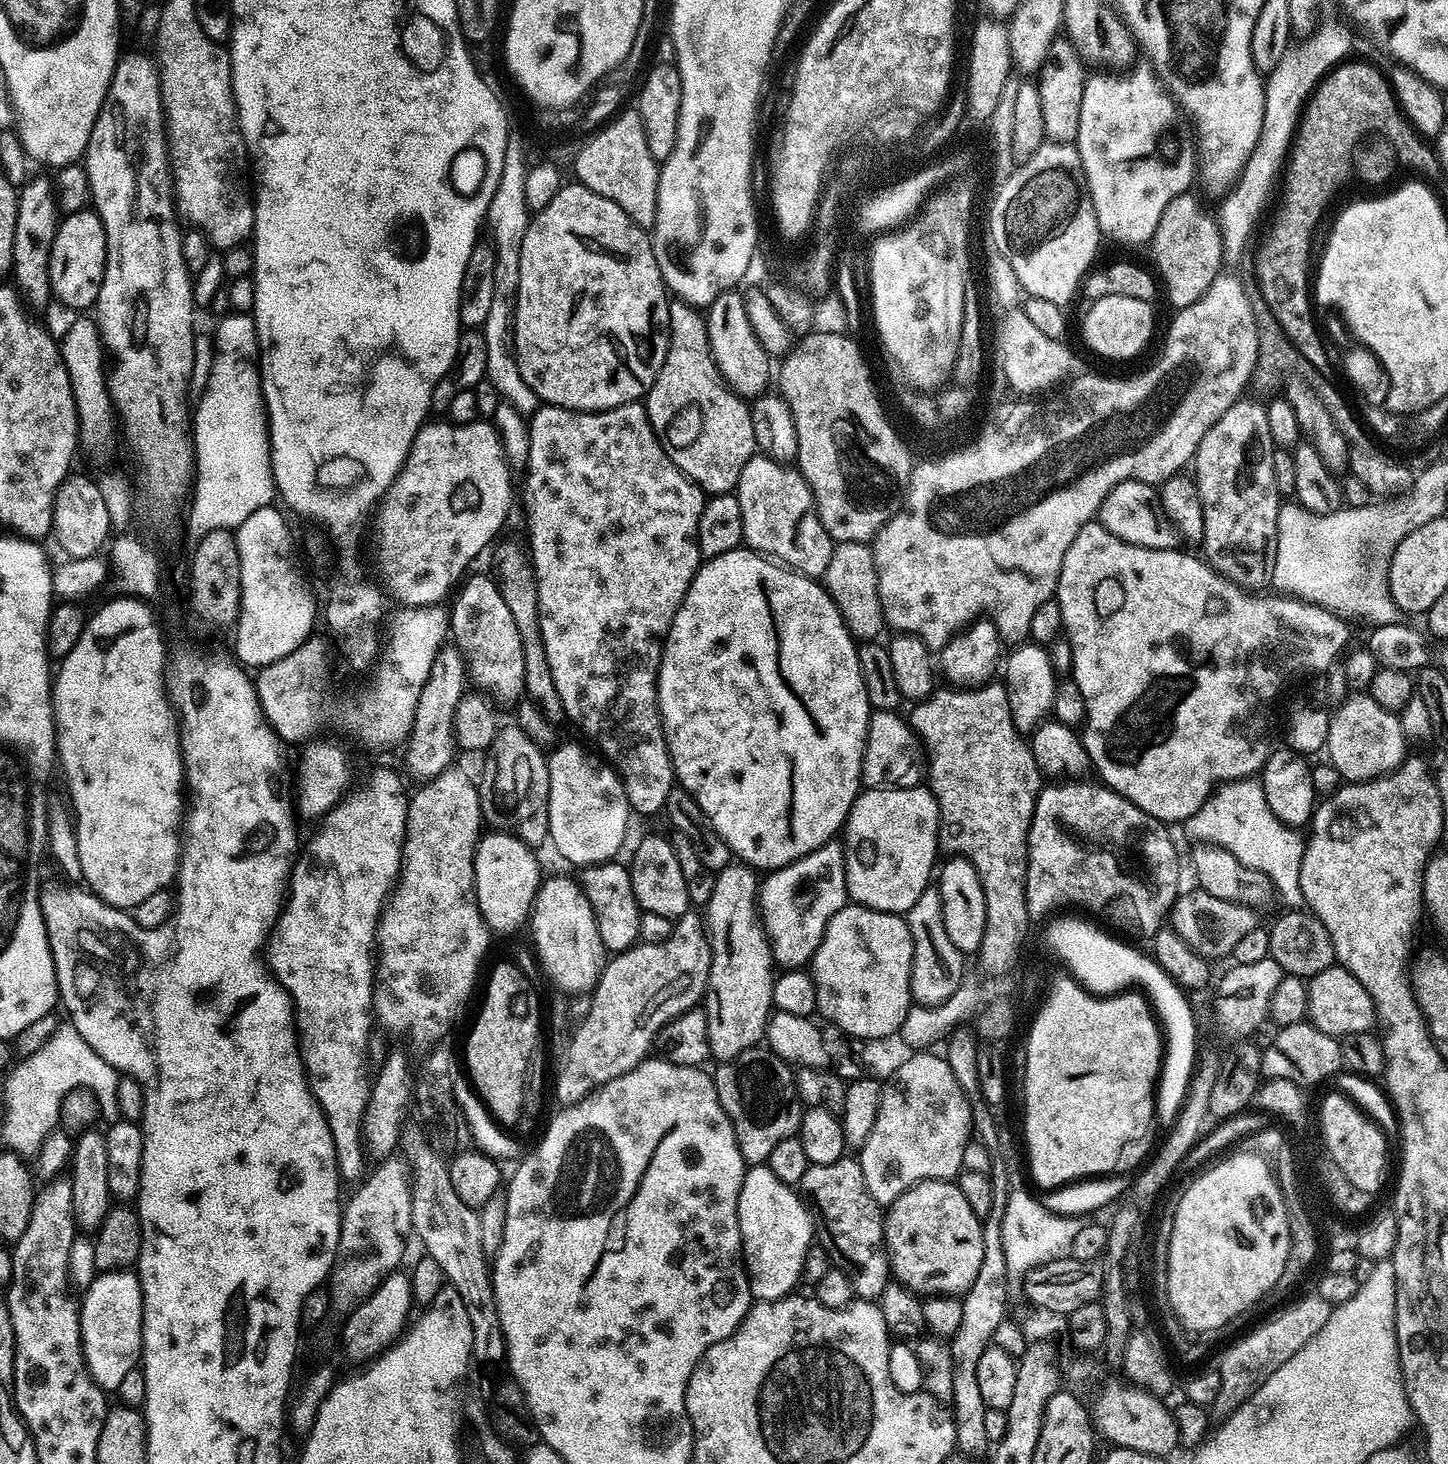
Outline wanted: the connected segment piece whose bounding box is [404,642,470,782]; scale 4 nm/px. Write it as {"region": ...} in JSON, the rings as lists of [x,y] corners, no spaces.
{"region":[[[442,643],[434,654],[434,664],[430,666],[426,686],[422,686],[412,731],[406,740],[408,750],[404,754],[404,760],[414,775],[421,776],[421,781],[433,780],[438,774],[442,774],[442,770],[453,767],[455,760],[452,759],[458,753],[454,716],[458,710],[458,702],[464,697],[469,684],[468,665],[463,652],[455,643]]]}

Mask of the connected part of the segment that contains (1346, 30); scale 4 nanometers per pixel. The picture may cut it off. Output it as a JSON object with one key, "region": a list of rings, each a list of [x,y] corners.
{"region":[[[1348,22],[1326,25],[1323,23],[1309,39],[1311,41],[1306,48],[1301,50],[1300,60],[1297,61],[1292,56],[1293,53],[1285,53],[1282,62],[1278,62],[1276,69],[1267,75],[1264,84],[1264,121],[1260,137],[1256,148],[1244,164],[1244,169],[1239,172],[1238,179],[1227,189],[1228,197],[1221,202],[1220,212],[1218,211],[1225,265],[1232,266],[1230,264],[1236,264],[1243,258],[1244,247],[1252,240],[1256,218],[1268,196],[1272,179],[1275,176],[1277,179],[1285,167],[1304,105],[1308,97],[1316,91],[1317,84],[1347,57],[1344,55],[1352,48],[1352,31],[1353,25]]]}

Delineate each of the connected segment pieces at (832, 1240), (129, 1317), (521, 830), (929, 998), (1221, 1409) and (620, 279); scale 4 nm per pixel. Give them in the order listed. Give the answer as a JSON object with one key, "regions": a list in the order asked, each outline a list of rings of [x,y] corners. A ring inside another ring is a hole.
{"regions":[[[[845,1154],[838,1162],[809,1164],[798,1185],[815,1223],[818,1225],[818,1244],[826,1250],[833,1265],[840,1268],[852,1282],[852,1291],[859,1299],[879,1301],[882,1290],[890,1283],[890,1257],[884,1243],[885,1209],[868,1192],[859,1159]]],[[[132,1270],[118,1272],[101,1272],[83,1293],[84,1304],[79,1305],[80,1310],[80,1337],[84,1343],[84,1360],[88,1364],[88,1373],[94,1378],[97,1386],[105,1393],[112,1394],[117,1391],[130,1370],[138,1367],[142,1360],[144,1339],[142,1338],[142,1294],[140,1293],[140,1277]]],[[[515,726],[501,727],[494,742],[483,757],[484,769],[478,775],[480,810],[485,821],[495,829],[510,832],[529,846],[537,846],[549,839],[548,799],[550,774],[545,753],[522,729]]],[[[930,886],[918,894],[918,902],[910,906],[906,914],[910,938],[912,939],[912,998],[918,1004],[941,1004],[958,990],[964,976],[965,953],[950,942],[950,934],[946,934],[946,922],[942,914],[942,898],[940,889]]],[[[1309,1294],[1305,1300],[1290,1305],[1273,1320],[1258,1325],[1253,1332],[1234,1341],[1220,1356],[1220,1385],[1214,1405],[1217,1417],[1230,1415],[1242,1402],[1246,1402],[1246,1398],[1250,1398],[1250,1394],[1254,1394],[1262,1382],[1266,1382],[1266,1378],[1270,1378],[1270,1374],[1274,1374],[1274,1370],[1278,1370],[1278,1366],[1282,1366],[1282,1362],[1294,1358],[1294,1354],[1298,1354],[1298,1350],[1302,1350],[1302,1346],[1306,1346],[1322,1326],[1326,1326],[1326,1318],[1330,1318],[1332,1309],[1333,1305],[1327,1304],[1321,1296]]],[[[579,182],[565,183],[564,187],[550,198],[550,202],[541,212],[535,213],[528,221],[528,229],[522,238],[522,254],[518,262],[518,284],[514,297],[514,319],[512,321],[512,338],[514,355],[518,362],[518,370],[534,390],[534,394],[544,404],[557,404],[559,408],[573,408],[575,412],[604,412],[608,408],[617,408],[647,397],[652,383],[658,378],[658,370],[662,370],[662,362],[668,349],[668,306],[670,293],[664,287],[664,279],[658,270],[658,262],[654,258],[651,235],[639,228],[622,210],[622,206],[614,206],[610,198],[602,198],[602,194],[594,194],[586,185]]]]}

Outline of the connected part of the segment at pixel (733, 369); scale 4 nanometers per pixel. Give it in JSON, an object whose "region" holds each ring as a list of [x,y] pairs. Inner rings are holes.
{"region":[[[729,290],[714,298],[712,304],[707,305],[706,319],[708,322],[708,341],[714,362],[728,383],[728,387],[739,396],[755,398],[765,391],[768,375],[773,375],[773,361],[762,350],[762,342],[754,335],[750,327],[750,317],[746,315],[743,295],[739,291]]]}

